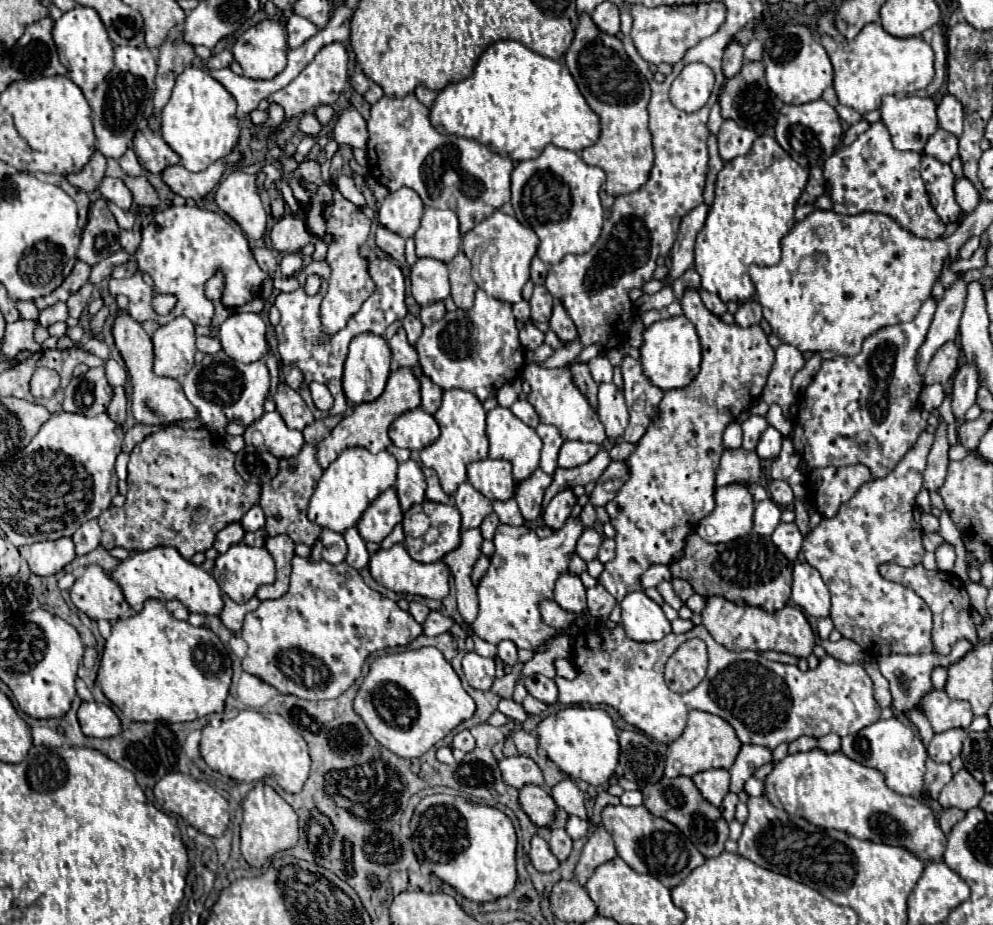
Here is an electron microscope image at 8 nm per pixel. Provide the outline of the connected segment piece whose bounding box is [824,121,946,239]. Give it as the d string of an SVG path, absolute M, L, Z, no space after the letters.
M882 121L872 123L854 143L840 145L824 163L824 177L830 185L832 211L842 215L858 215L864 211L884 213L902 229L922 239L938 239L946 225L938 221L920 177L920 153L898 151L892 147L890 133Z

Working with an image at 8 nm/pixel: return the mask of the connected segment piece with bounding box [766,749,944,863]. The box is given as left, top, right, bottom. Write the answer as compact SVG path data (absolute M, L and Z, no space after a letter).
M812 749L778 761L766 777L766 797L774 807L804 817L812 825L834 827L862 841L902 847L924 863L942 861L944 833L932 809L922 799L890 791L878 769L856 763L842 751L828 755Z

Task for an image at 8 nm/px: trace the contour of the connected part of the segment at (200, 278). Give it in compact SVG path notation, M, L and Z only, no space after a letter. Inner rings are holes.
M180 205L180 207L168 207L164 211L158 211L154 219L142 229L142 241L136 249L138 269L148 273L154 281L154 287L148 287L140 273L136 273L130 279L110 279L110 293L126 295L128 297L128 313L134 321L144 323L148 319L166 325L172 319L184 315L194 325L210 325L214 317L214 305L204 295L204 283L214 275L214 271L220 267L226 273L226 289L222 295L224 307L242 307L244 303L252 301L260 295L262 283L270 277L266 271L258 267L258 263L252 257L252 251L248 247L248 239L240 227L234 227L226 223L216 211ZM154 291L160 293L172 293L178 297L176 309L166 315L158 317L152 311L152 295Z

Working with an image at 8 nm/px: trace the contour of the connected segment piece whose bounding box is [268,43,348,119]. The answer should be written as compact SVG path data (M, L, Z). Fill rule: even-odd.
M330 43L316 53L312 63L306 65L302 69L302 73L292 83L288 83L284 89L272 93L268 97L268 101L282 105L284 111L286 111L286 117L290 119L294 115L302 115L304 111L312 111L314 105L320 105L320 103L332 105L338 99L338 95L342 93L342 89L346 87L346 83L348 83L348 53L346 53L346 47L344 47L344 43Z

